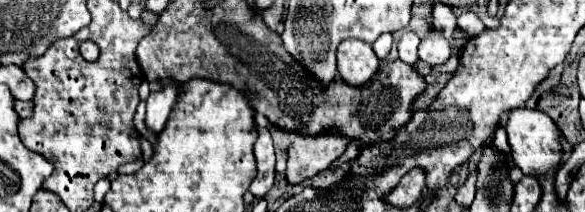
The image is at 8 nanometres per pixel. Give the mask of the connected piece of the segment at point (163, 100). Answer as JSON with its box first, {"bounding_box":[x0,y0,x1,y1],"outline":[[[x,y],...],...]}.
{"bounding_box":[146,82,180,132],"outline":[[[174,82],[174,86],[164,86],[160,92],[152,92],[146,100],[146,124],[154,132],[162,132],[170,110],[178,98],[178,88],[180,84]]]}

